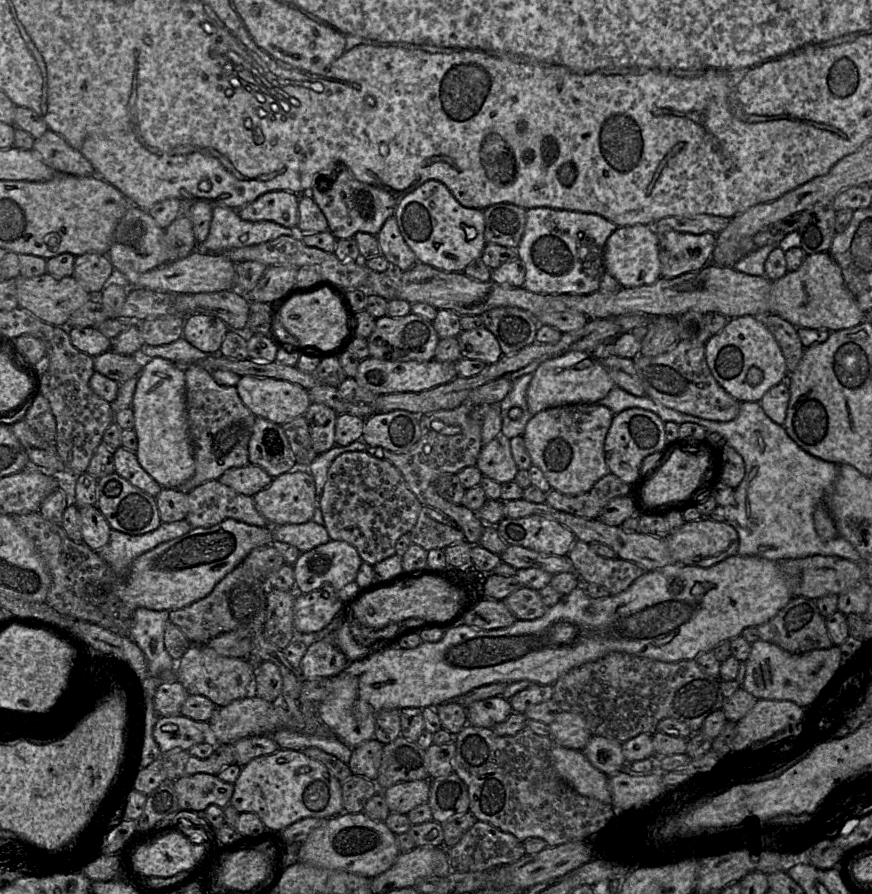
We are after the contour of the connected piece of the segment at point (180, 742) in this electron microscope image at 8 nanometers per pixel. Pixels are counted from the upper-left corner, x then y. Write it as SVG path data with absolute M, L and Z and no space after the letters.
M160 717L153 728L153 737L161 753L175 748L188 750L195 744L213 741L208 722L197 722L188 717Z

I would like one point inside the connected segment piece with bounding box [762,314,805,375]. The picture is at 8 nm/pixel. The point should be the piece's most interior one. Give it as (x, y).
(785, 333)

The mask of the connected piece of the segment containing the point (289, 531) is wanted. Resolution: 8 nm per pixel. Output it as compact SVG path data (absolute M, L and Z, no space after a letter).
M312 520L301 524L272 526L272 537L273 541L290 544L301 553L308 552L331 540L325 526Z

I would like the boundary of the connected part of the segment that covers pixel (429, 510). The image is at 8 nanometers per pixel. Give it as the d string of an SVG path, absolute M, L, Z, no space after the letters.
M429 506L422 507L409 535L414 544L427 551L466 541L463 530L453 519Z

